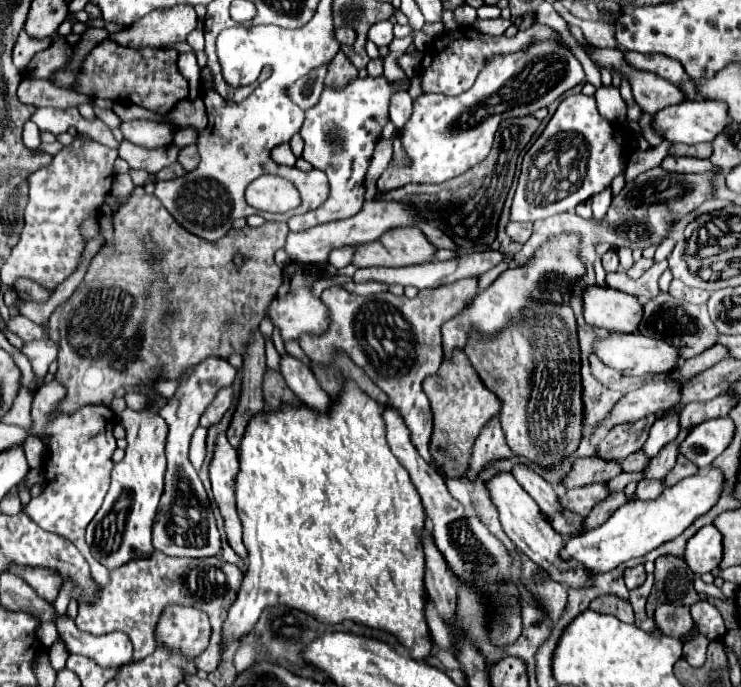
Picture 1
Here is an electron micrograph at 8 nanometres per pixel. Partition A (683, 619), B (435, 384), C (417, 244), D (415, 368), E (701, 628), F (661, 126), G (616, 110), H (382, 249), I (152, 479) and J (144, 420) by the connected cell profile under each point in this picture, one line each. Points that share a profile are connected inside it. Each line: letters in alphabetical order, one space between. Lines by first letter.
A
B
C H
D
E
F
G
I J

